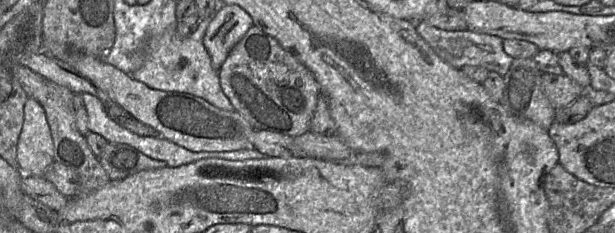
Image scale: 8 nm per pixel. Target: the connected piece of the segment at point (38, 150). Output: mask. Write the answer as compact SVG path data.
M28 97L24 105L23 127L17 144L17 160L23 175L43 176L46 168L54 162L54 149L51 131L42 105Z

